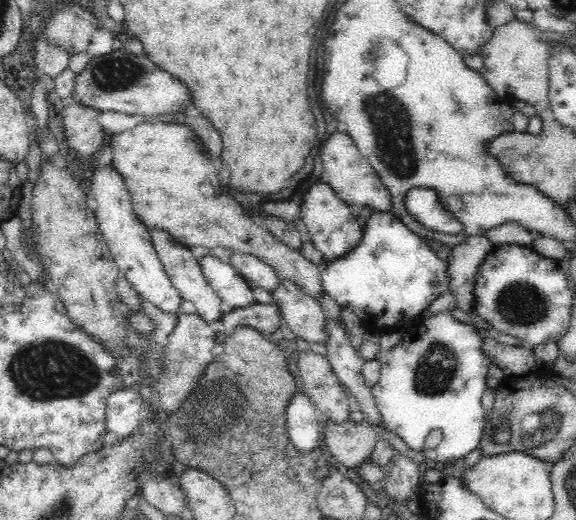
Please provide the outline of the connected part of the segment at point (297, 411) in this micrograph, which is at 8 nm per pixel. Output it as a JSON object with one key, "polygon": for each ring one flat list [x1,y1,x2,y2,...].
{"polygon":[[300,390,293,396,288,405,286,426,293,446,302,454,314,453,319,448,319,427,322,417,319,416,314,403]]}

